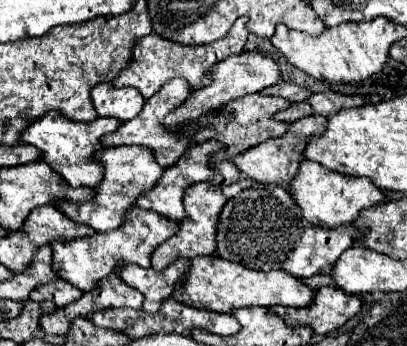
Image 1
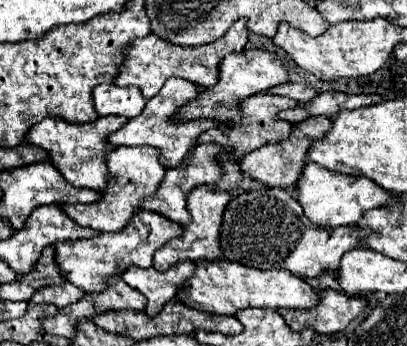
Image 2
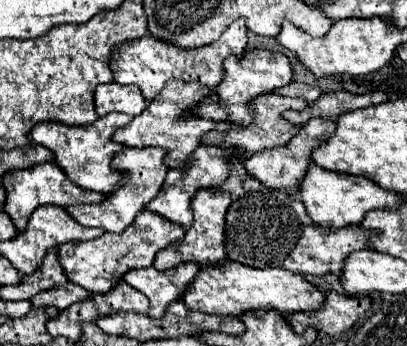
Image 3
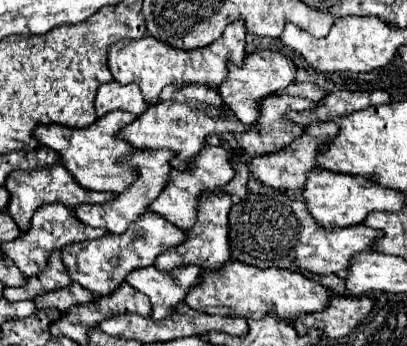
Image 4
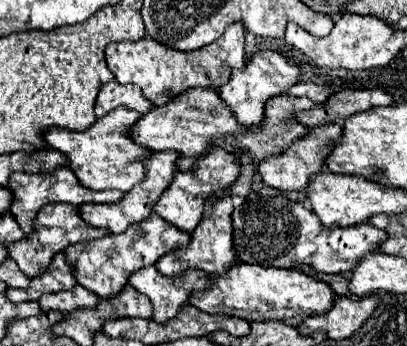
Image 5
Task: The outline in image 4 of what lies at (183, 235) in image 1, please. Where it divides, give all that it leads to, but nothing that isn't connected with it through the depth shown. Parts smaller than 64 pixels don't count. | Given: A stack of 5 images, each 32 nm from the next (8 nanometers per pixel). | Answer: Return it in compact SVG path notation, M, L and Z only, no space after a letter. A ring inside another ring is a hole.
M210 192L204 194L200 200L200 212L198 212L198 220L196 226L192 228L192 232L188 234L188 244L180 246L180 248L172 248L172 252L164 252L164 256L160 256L160 260L156 260L156 268L160 272L172 272L174 268L180 266L200 266L204 270L220 270L222 266L226 266L232 260L232 252L230 252L230 236L228 236L228 214L232 208L232 198L228 194L222 192Z

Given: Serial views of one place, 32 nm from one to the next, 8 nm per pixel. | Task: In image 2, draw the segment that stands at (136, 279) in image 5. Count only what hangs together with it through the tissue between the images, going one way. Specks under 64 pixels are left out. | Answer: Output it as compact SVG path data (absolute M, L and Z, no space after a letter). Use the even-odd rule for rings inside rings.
M128 268L128 272L122 272L122 280L148 298L148 316L158 316L166 302L174 300L178 294L178 286L172 284L166 274L158 272L156 268Z

